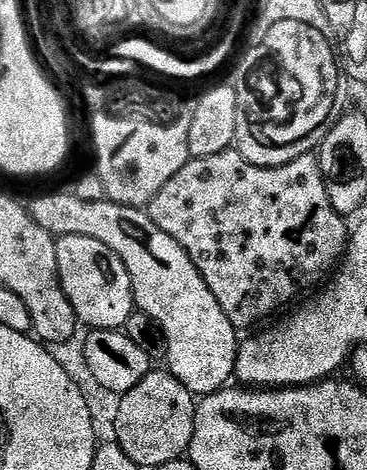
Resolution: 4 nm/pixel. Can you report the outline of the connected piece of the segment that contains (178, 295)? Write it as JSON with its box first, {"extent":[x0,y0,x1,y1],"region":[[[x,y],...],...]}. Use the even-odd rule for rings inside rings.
{"extent":[28,192,239,398],"region":[[[76,192],[69,193],[45,193],[42,197],[37,197],[33,205],[28,206],[29,214],[47,231],[53,238],[66,237],[67,235],[79,235],[87,239],[99,239],[103,247],[111,247],[115,255],[127,267],[127,275],[131,275],[131,287],[133,288],[133,303],[140,312],[151,315],[159,323],[163,335],[167,335],[167,358],[168,372],[172,373],[187,391],[203,398],[209,393],[218,393],[219,390],[226,388],[234,380],[237,371],[237,350],[239,348],[239,330],[233,326],[231,319],[219,307],[219,299],[211,295],[211,287],[199,275],[195,263],[163,231],[159,226],[150,219],[145,209],[132,209],[123,207],[119,203],[108,199],[99,202],[87,202],[86,199],[77,197]]]}

